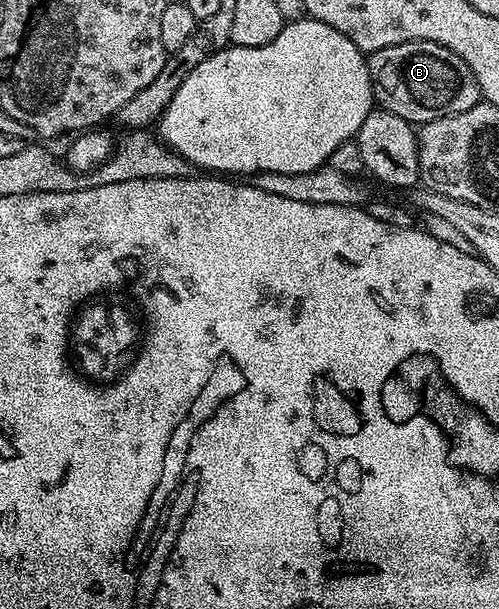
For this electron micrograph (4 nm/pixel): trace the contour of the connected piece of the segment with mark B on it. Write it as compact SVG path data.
M410 41L371 52L368 72L372 82L372 98L383 110L402 117L408 123L429 123L438 117L462 113L481 102L474 73L458 53L450 53L434 41Z

